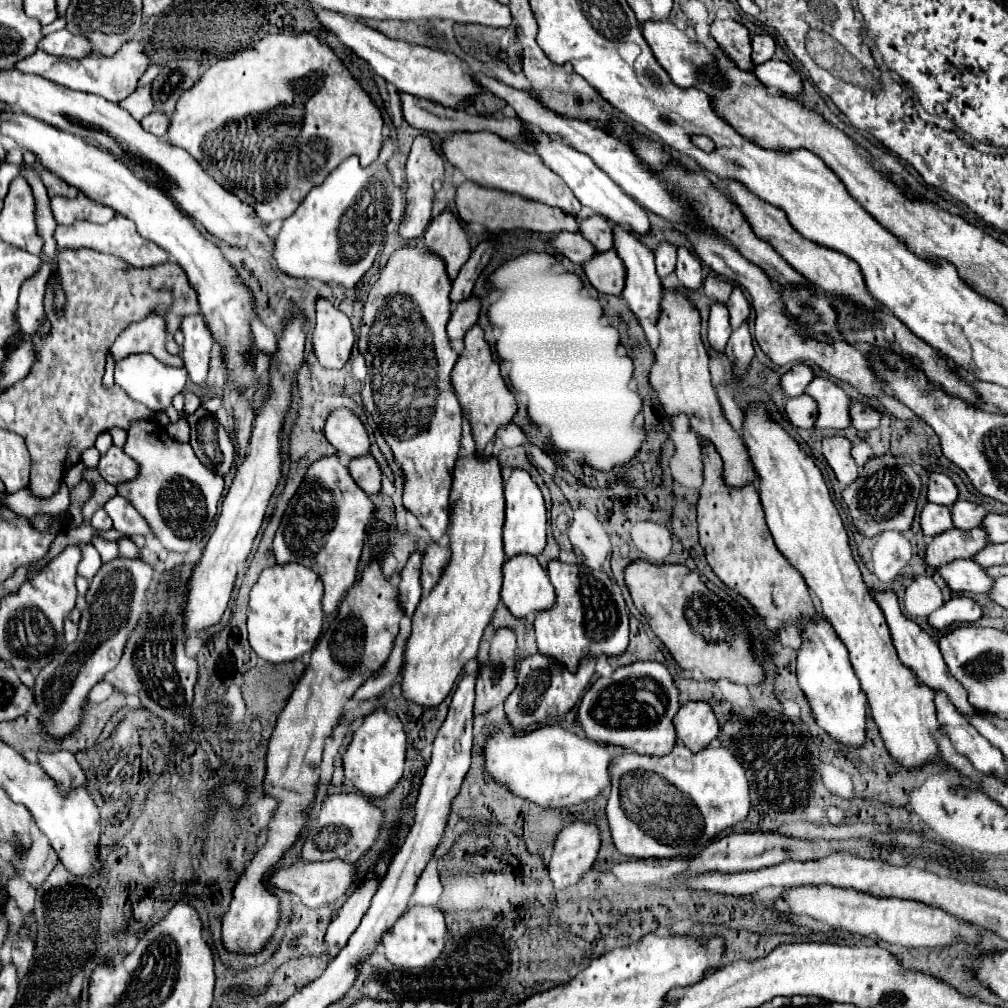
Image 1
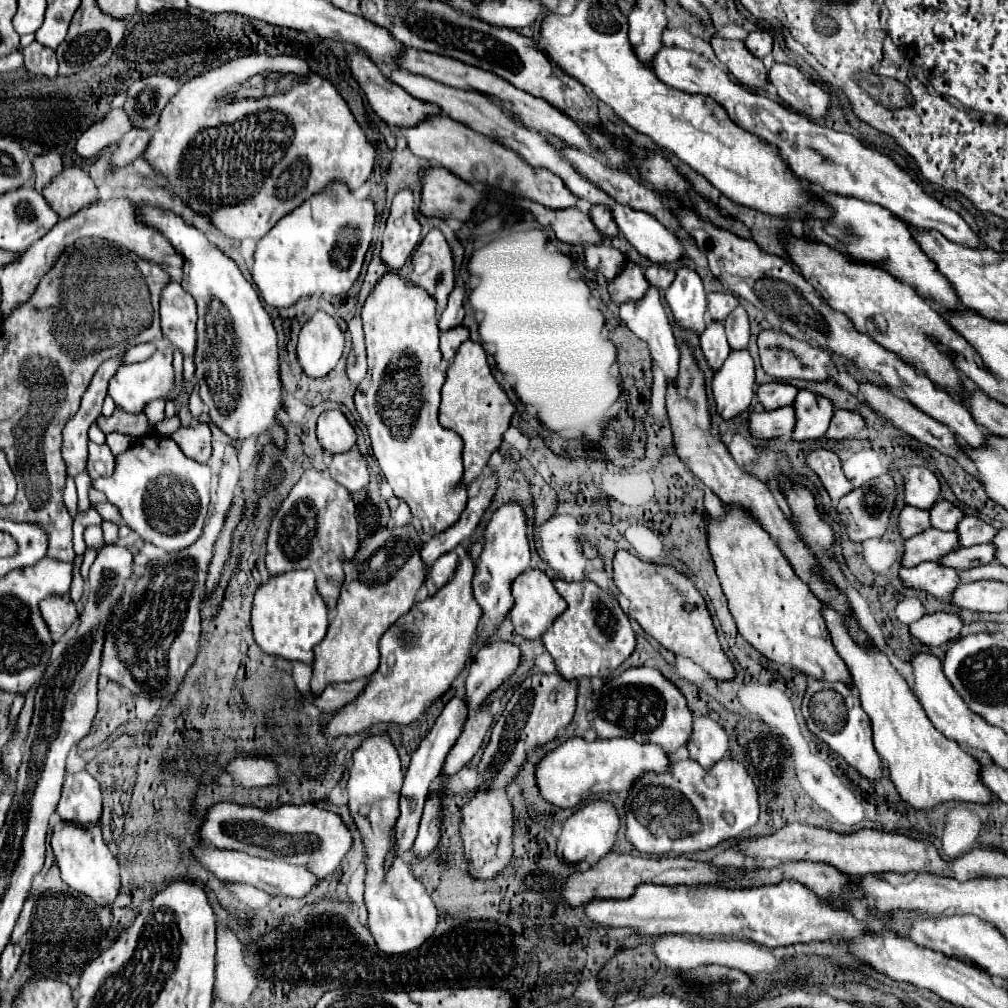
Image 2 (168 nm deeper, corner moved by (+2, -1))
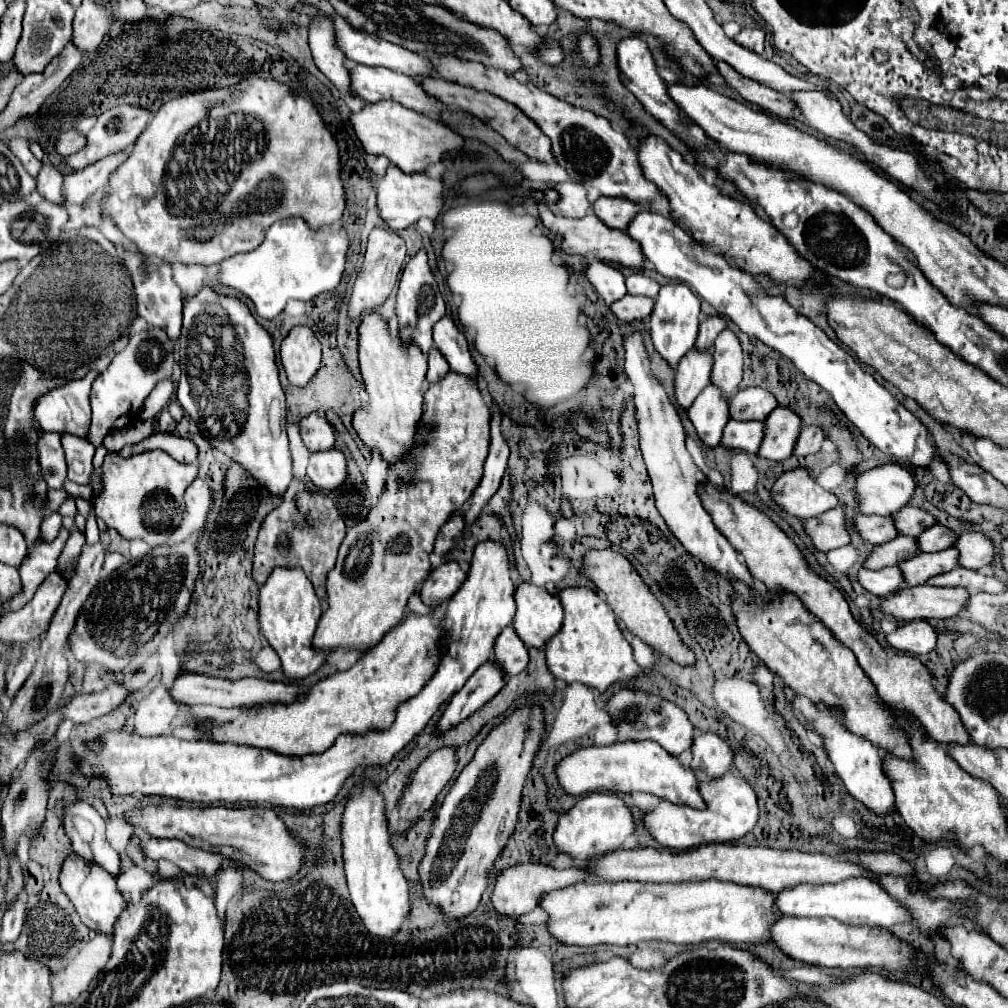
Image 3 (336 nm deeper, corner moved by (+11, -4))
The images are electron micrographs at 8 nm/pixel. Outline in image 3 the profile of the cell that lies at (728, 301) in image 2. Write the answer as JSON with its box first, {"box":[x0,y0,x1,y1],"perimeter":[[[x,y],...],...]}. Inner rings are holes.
{"box":[695,316,727,350],"perimeter":[[[711,316],[699,326],[699,336],[695,342],[695,350],[711,350],[715,338],[719,336],[721,330],[727,328],[727,320],[721,316]]]}

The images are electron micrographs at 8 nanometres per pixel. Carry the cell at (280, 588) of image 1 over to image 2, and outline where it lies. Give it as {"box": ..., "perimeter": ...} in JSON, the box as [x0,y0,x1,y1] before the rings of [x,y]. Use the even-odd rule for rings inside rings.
{"box":[252,569,326,665],"perimeter":[[[310,569],[272,575],[256,589],[252,603],[252,633],[254,641],[266,655],[310,665],[314,659],[312,649],[324,639],[326,629],[326,605],[316,589],[314,573]]]}

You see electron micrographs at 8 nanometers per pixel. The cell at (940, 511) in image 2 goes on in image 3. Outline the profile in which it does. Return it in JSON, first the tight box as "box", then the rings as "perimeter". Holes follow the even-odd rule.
{"box":[893,506,935,536],"perimeter":[[[905,506],[905,508],[901,508],[901,512],[893,514],[893,522],[895,522],[899,536],[919,536],[925,528],[935,524],[935,518],[931,514],[927,514],[925,510]]]}

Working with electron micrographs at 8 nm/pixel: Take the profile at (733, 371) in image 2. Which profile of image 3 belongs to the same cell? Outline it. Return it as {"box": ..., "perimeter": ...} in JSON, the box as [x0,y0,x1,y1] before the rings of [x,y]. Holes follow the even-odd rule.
{"box":[687,386,729,448],"perimeter":[[[707,386],[687,410],[687,418],[695,426],[701,442],[715,448],[721,440],[723,426],[729,422],[729,402],[721,398],[719,388]]]}

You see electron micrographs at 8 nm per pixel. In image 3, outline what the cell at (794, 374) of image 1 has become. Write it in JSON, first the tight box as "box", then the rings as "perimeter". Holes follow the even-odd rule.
{"box":[729,388,777,422],"perimeter":[[[745,388],[729,400],[729,418],[741,422],[765,420],[773,408],[777,408],[773,394],[763,388]]]}

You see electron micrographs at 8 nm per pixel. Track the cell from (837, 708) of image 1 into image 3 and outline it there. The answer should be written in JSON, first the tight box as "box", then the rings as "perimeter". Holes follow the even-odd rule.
{"box":[813,704,895,816],"perimeter":[[[821,704],[817,706],[817,716],[813,720],[813,726],[825,738],[825,750],[829,754],[829,760],[833,762],[837,776],[845,784],[847,792],[873,814],[877,814],[877,816],[891,814],[895,810],[895,796],[893,796],[891,780],[883,770],[883,754],[879,752],[879,748],[875,744],[871,744],[869,740],[851,734],[841,724],[841,716],[837,716],[837,710],[835,712],[829,712],[827,708],[823,710]]]}

